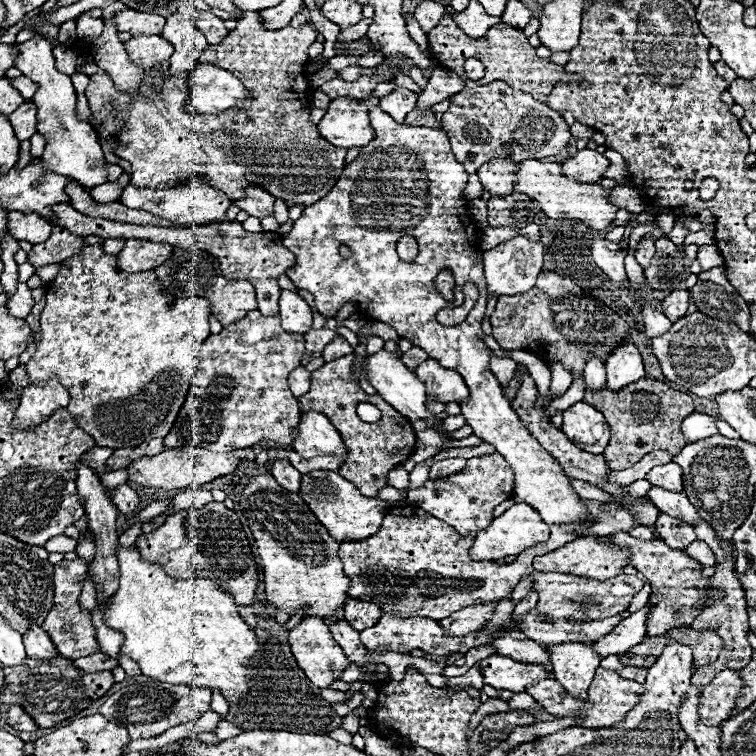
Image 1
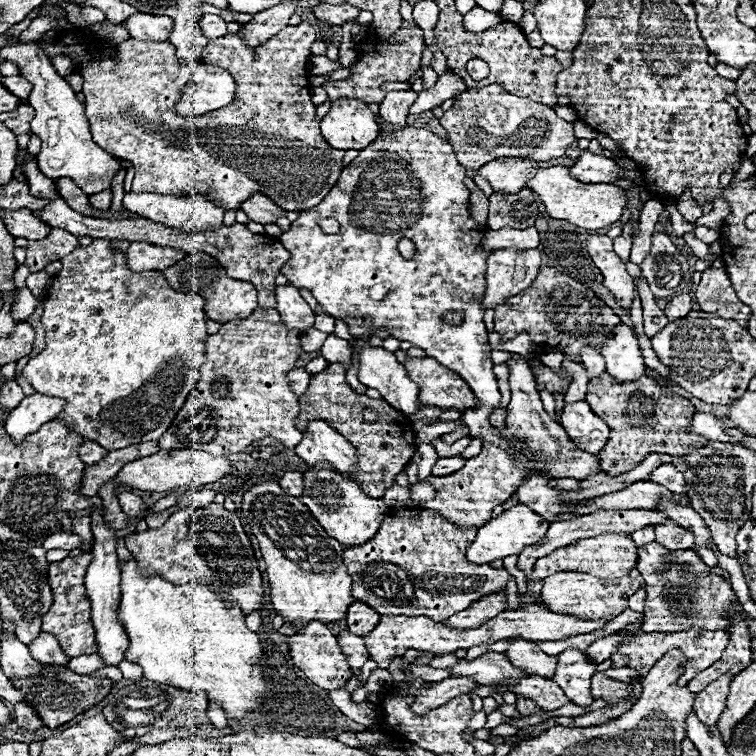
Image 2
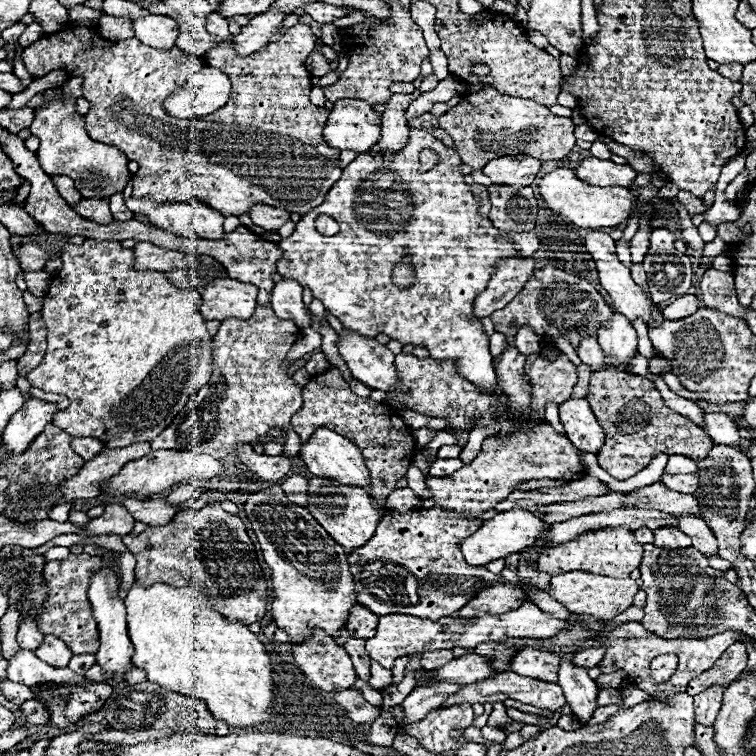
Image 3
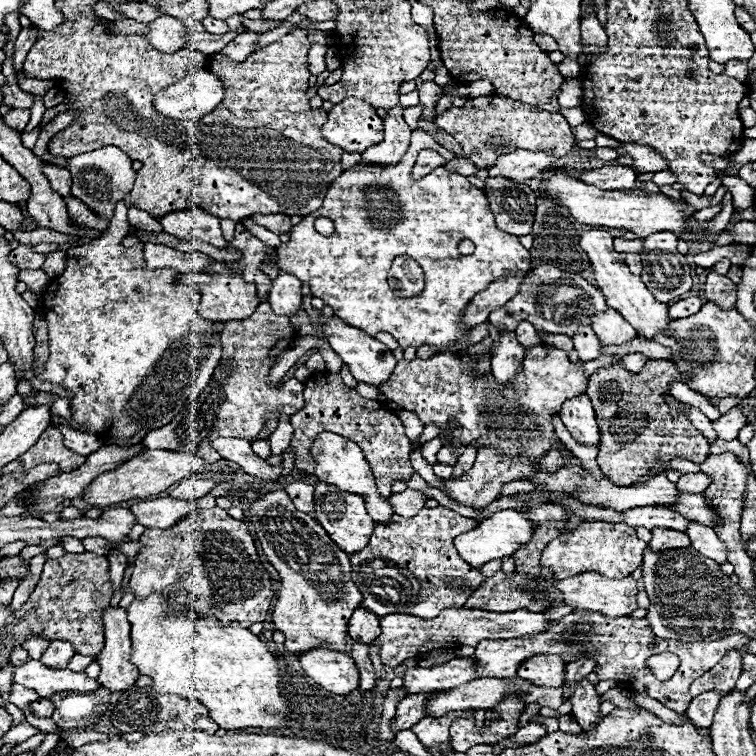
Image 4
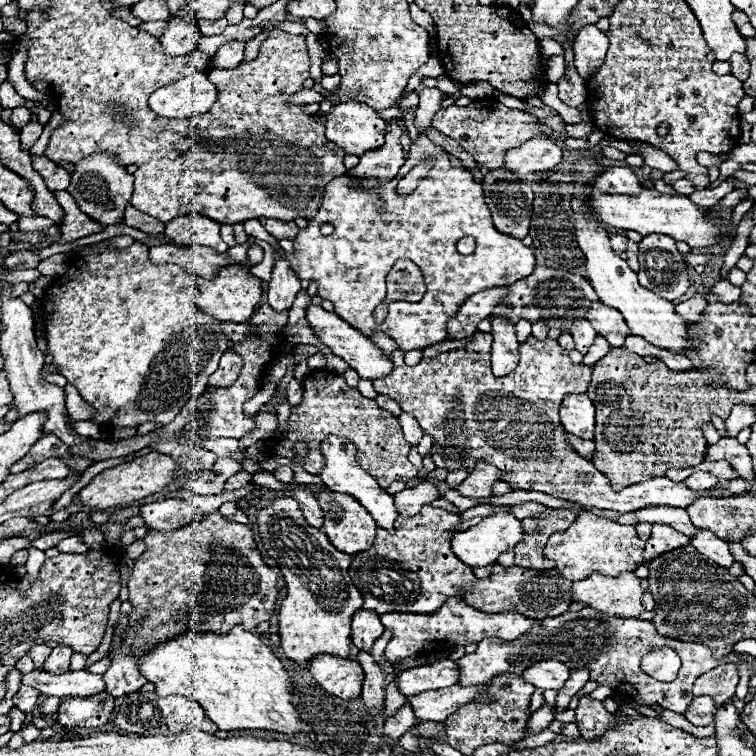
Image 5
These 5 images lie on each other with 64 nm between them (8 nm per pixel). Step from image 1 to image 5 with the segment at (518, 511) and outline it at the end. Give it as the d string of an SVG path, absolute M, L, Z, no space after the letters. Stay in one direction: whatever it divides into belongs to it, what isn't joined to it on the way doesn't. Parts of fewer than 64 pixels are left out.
M496 512L480 524L456 532L452 538L452 550L464 564L482 568L496 562L502 552L514 550L522 538L522 522L510 512Z

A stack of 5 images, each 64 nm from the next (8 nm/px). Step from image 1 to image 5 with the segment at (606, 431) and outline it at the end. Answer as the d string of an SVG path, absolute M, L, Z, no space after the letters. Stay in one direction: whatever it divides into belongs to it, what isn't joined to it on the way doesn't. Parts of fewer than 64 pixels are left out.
M570 394L560 408L560 420L566 432L594 440L594 404L586 394Z

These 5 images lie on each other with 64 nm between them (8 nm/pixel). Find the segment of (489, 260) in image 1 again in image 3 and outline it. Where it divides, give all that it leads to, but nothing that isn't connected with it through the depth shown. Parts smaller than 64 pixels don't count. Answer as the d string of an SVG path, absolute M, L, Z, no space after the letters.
M532 256L502 258L500 262L496 262L488 288L480 292L476 298L476 316L484 318L504 308L532 278L534 270L536 270L536 258Z

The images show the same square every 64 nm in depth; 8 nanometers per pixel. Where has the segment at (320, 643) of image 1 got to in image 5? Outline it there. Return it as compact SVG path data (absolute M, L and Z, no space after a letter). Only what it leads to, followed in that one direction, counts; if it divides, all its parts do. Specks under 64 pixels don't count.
M318 654L308 662L308 670L330 694L344 700L354 700L360 696L364 674L358 662L332 654Z

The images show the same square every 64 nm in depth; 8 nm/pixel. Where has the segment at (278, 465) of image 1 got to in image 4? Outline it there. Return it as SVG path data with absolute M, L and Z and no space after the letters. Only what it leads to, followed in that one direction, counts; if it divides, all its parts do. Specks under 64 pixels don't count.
M296 478L290 484L286 484L284 490L292 498L292 502L298 506L298 510L304 510L306 514L310 512L314 516L314 508L312 508L312 486L310 484L306 484L304 480Z

